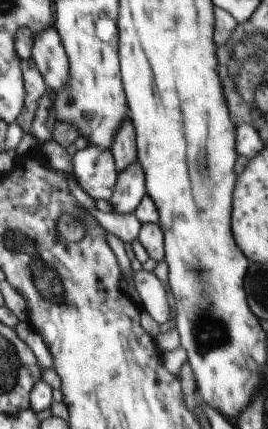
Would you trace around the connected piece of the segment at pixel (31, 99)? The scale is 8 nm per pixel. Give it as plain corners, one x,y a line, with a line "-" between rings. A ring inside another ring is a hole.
31,57
21,60
21,70
25,85
25,100
16,123
20,125
24,133
30,133
34,113
38,107
38,99
46,92
47,85

